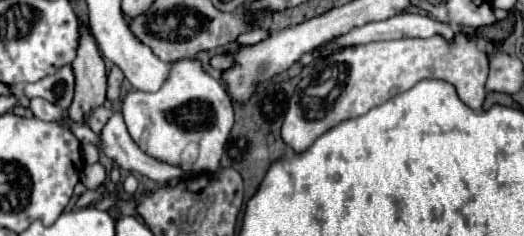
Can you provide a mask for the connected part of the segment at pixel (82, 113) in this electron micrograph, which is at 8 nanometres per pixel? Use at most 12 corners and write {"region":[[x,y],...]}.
{"region":[[82,32],[72,62],[76,92],[68,116],[78,124],[106,100],[104,60]]}

